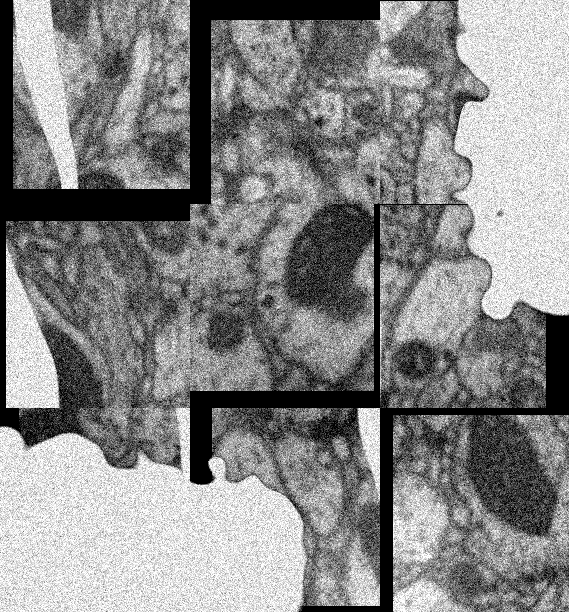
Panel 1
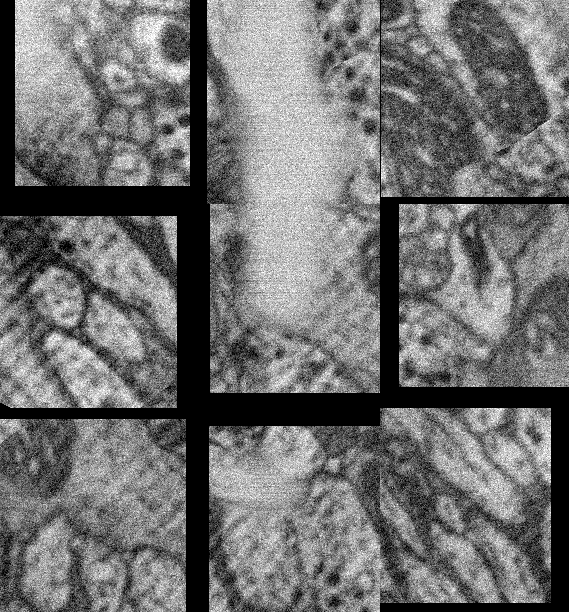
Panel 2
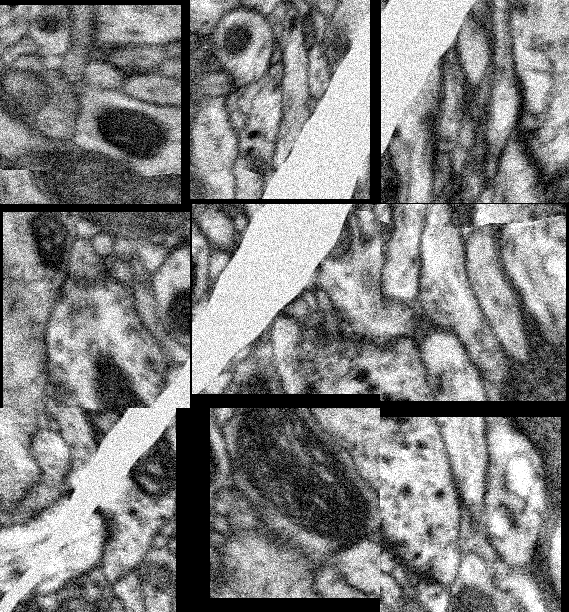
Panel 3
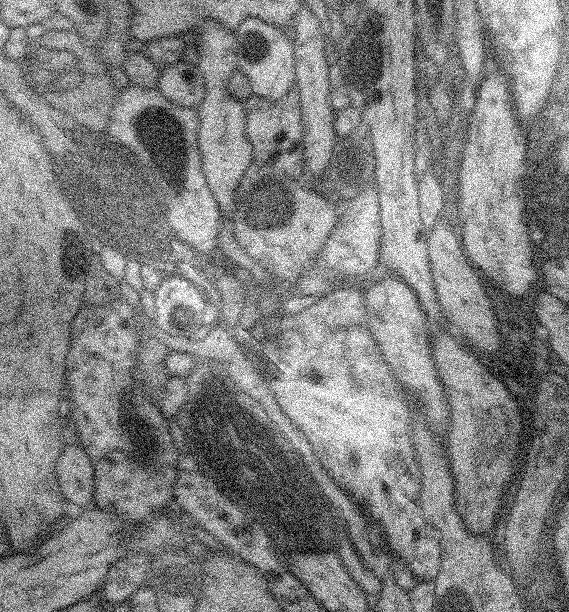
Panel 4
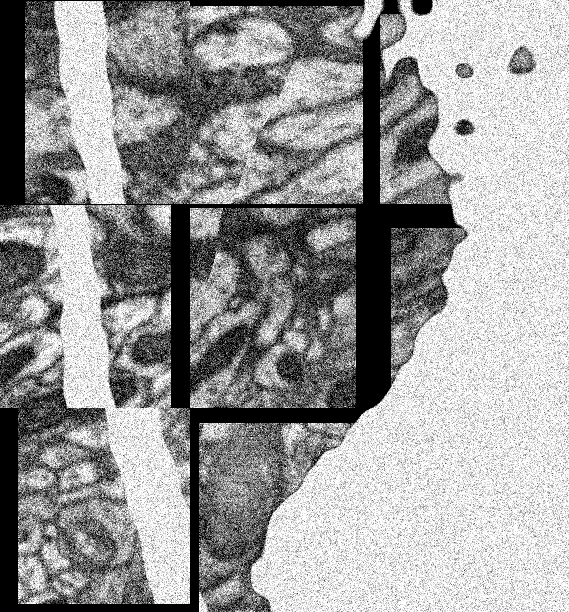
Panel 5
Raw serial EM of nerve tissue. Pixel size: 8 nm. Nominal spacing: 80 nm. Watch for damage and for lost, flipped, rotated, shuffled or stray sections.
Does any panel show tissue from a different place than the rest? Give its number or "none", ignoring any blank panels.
1

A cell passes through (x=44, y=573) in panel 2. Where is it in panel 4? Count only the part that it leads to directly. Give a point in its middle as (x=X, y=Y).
(x=325, y=576)

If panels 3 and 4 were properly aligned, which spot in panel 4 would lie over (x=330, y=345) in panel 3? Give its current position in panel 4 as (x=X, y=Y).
(x=262, y=313)

